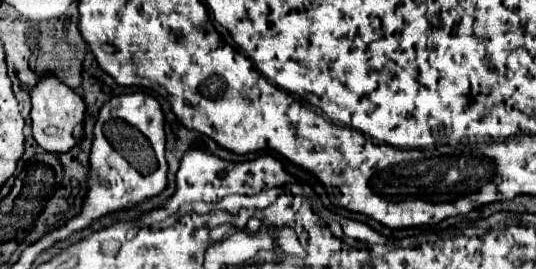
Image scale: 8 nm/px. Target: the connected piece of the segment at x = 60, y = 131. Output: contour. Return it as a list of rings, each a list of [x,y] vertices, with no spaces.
[[[42,75],[36,87],[30,93],[32,97],[32,135],[36,143],[50,153],[64,153],[76,145],[76,139],[72,137],[72,131],[78,123],[84,121],[84,111],[86,105],[80,95],[76,95],[74,89],[64,85],[58,77],[52,75]]]

